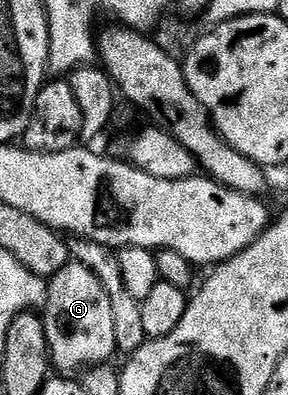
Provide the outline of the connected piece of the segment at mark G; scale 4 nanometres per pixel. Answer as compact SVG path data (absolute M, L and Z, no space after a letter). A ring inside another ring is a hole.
M69 260L58 275L48 281L48 297L42 306L48 340L48 355L53 370L76 375L97 365L106 365L117 356L114 343L114 314L110 299L90 267ZM77 372L77 373L76 373Z

